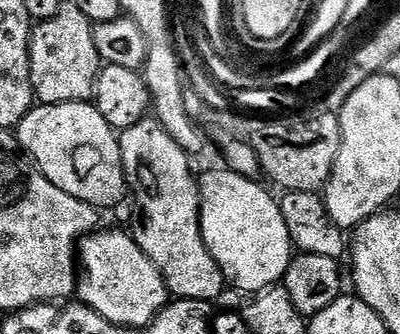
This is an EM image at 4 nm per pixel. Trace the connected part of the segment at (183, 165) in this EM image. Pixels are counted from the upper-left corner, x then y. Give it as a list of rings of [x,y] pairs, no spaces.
[[[146,119],[135,123],[131,127],[120,130],[119,140],[121,143],[121,158],[123,159],[123,171],[125,172],[125,183],[131,197],[137,200],[137,205],[141,208],[141,230],[135,233],[137,245],[143,251],[143,255],[147,255],[147,259],[151,259],[151,263],[155,263],[155,267],[163,275],[165,286],[169,289],[170,294],[174,298],[184,299],[186,301],[207,301],[216,302],[215,299],[224,289],[227,289],[227,282],[221,273],[219,263],[215,263],[215,259],[211,255],[211,251],[207,251],[207,247],[203,243],[203,235],[201,234],[201,191],[199,188],[198,178],[193,177],[193,173],[189,170],[190,154],[183,151],[183,147],[179,147],[179,143],[175,143],[175,139],[171,139],[171,135],[167,135],[167,131],[163,131],[160,121],[156,119]]]

